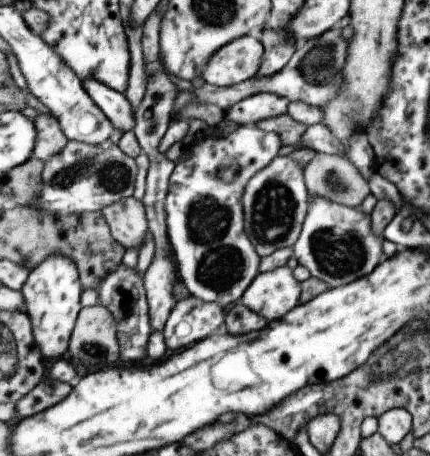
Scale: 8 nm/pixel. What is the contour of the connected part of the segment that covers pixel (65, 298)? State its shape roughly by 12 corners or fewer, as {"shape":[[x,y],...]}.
{"shape":[[51,254],[19,290],[41,358],[67,350],[81,310],[75,264]]}

